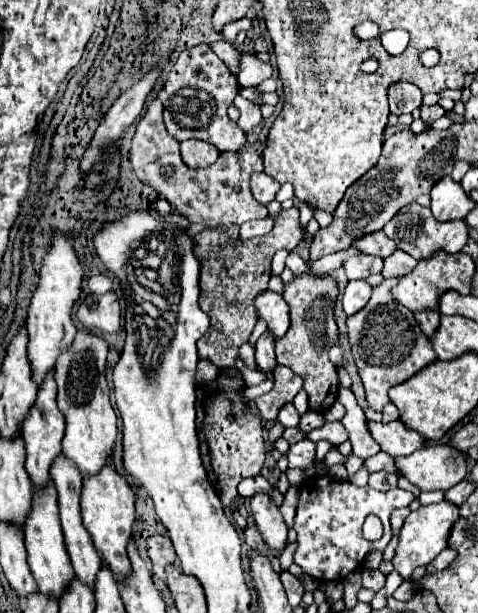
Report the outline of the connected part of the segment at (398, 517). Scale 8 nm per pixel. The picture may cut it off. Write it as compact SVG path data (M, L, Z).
M396 509L396 511L392 513L390 523L392 523L392 533L394 533L394 535L400 533L400 527L402 527L402 523L404 523L404 519L408 517L408 513L410 513L410 509Z

